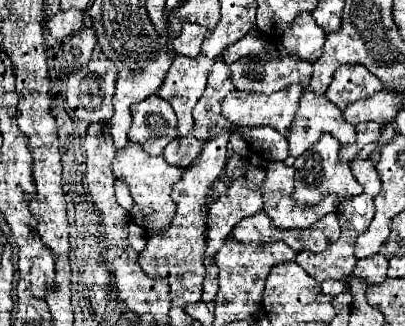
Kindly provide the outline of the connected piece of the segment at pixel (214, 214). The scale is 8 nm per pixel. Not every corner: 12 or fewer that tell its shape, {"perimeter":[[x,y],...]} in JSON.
{"perimeter":[[233,157],[231,187],[209,209],[203,301],[219,287],[215,253],[243,219],[263,209],[265,171]]}

